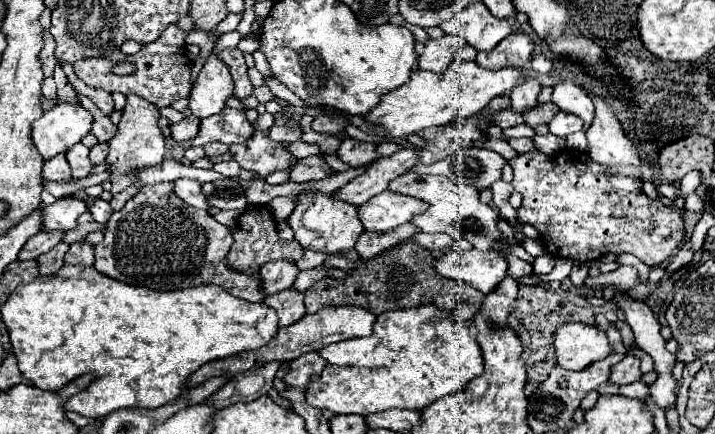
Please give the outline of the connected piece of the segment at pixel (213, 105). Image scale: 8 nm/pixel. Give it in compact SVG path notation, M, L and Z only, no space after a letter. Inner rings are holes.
M232 31L232 33L224 33L216 45L214 51L210 53L206 65L202 67L192 91L190 91L190 111L204 119L210 115L220 113L226 107L226 101L234 95L234 81L226 69L226 65L222 65L222 61L218 61L218 49L226 49L226 47L234 47L240 41L240 33Z

